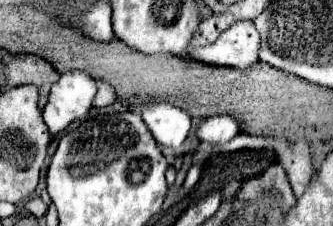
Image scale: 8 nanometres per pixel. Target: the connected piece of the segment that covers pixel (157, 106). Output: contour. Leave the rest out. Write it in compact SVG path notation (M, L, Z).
M144 103L142 119L160 147L180 147L190 131L190 115L172 103Z

